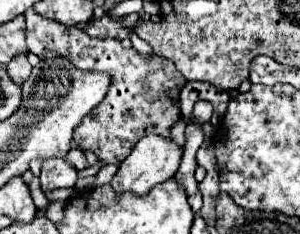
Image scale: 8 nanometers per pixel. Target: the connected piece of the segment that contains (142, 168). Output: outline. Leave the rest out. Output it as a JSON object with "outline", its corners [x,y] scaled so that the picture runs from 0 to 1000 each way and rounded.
{"outline":[[[497,573],[497,581],[483,581],[457,607],[443,650],[397,709],[390,744],[370,769],[377,812],[383,821],[437,821],[450,838],[497,829],[497,812],[510,795],[523,795],[523,786],[583,752],[583,726],[597,718],[597,692],[603,692],[603,667],[610,667],[610,632],[590,624],[583,598],[543,590],[543,581],[523,581],[523,573]]]}

